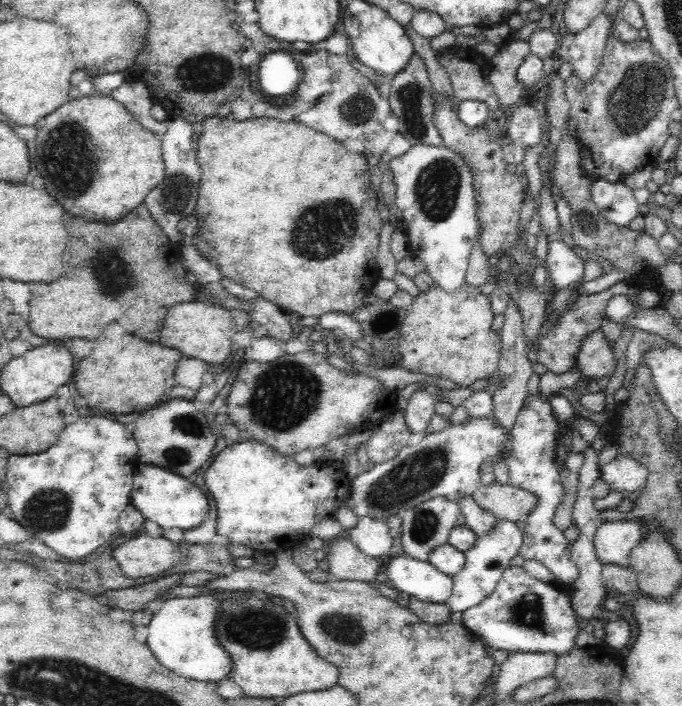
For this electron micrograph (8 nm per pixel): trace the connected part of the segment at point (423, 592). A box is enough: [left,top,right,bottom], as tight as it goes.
[383,554,452,603]

